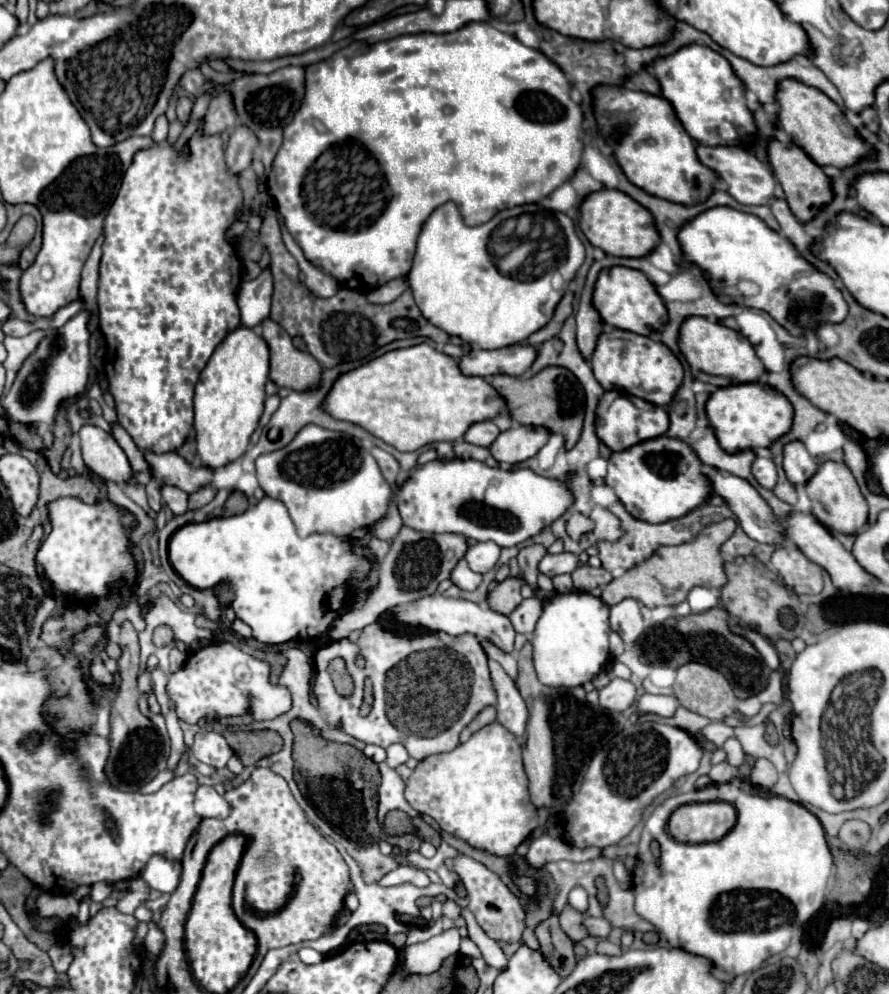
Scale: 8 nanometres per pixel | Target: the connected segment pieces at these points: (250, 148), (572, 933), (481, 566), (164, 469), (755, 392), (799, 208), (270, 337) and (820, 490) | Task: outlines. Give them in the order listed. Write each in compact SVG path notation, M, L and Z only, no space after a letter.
M234 127L230 133L230 143L226 149L226 165L232 175L236 175L240 169L250 167L252 153L256 147L256 137L246 127Z
M568 905L560 913L560 927L572 941L582 941L588 937L588 931L584 929L584 915L570 909Z
M484 541L484 543L476 543L476 545L468 547L464 559L472 571L486 573L486 571L494 569L498 557L500 557L500 547L492 541Z
M146 451L146 459L152 467L152 479L146 485L148 493L148 503L154 513L160 511L162 507L162 497L160 497L160 487L162 485L194 485L194 491L198 491L202 485L206 485L212 479L212 469L208 467L198 467L192 469L178 453L164 453L156 455Z
M760 381L718 387L706 401L706 415L720 447L728 453L768 447L774 439L784 435L792 425L790 401L782 393Z
M770 139L768 163L774 171L774 179L778 181L778 185L784 191L784 199L788 201L788 205L798 221L802 221L802 223L810 221L820 211L820 207L832 199L828 177L800 147L792 145L792 143L780 143L778 139Z
M272 319L262 321L262 339L270 349L270 379L278 387L302 391L318 385L320 363L310 353L294 349L292 337Z
M824 461L818 465L816 473L806 481L804 485L806 495L812 501L812 515L826 525L832 531L838 533L856 533L858 527L866 525L868 519L868 503L860 493L860 487L846 467L846 463L836 463L836 461Z

